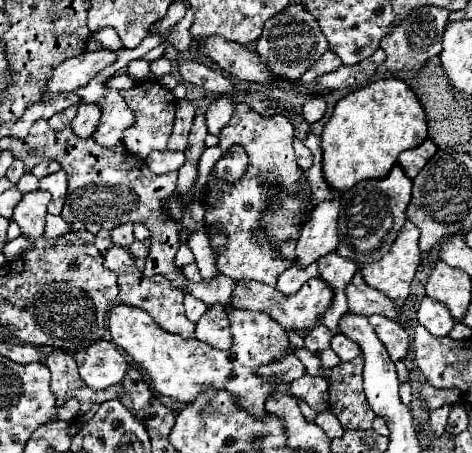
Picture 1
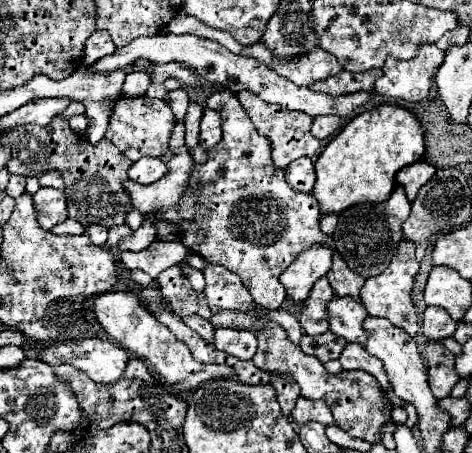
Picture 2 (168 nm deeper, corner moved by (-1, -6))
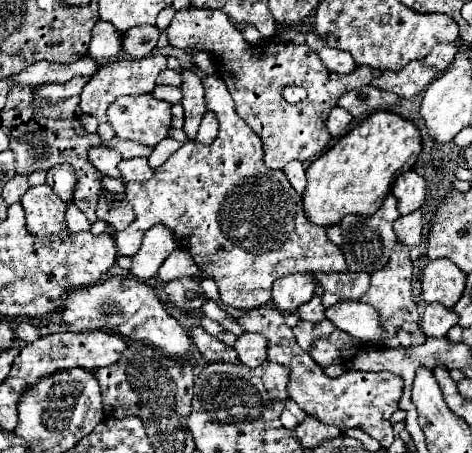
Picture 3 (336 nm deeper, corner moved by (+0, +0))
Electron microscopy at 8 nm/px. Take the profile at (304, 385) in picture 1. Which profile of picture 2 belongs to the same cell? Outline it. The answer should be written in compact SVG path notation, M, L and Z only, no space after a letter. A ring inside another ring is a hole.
M299 397L295 411L291 413L295 423L309 423L309 421L317 421L321 425L333 425L333 415L329 411L329 407L323 401L309 401Z

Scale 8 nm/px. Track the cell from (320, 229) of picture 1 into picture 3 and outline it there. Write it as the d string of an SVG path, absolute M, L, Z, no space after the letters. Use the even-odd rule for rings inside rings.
M306 271L306 273L292 273L286 275L278 281L274 281L272 287L272 301L276 305L276 309L284 311L284 313L292 313L298 309L298 305L310 301L310 297L314 295L318 283L314 279L314 273Z

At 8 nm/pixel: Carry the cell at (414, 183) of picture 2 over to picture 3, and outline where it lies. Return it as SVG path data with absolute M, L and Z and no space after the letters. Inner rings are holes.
M416 171L402 173L392 187L392 193L398 197L398 209L402 215L418 209L426 197L426 181Z

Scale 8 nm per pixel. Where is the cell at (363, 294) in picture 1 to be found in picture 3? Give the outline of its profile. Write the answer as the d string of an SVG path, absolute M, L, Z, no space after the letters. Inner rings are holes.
M218 75L204 77L202 83L206 91L206 107L214 111L220 119L220 133L210 145L202 145L198 141L184 143L168 161L164 161L156 169L152 179L142 183L130 181L126 185L126 199L134 207L136 219L128 229L118 231L114 235L120 255L128 257L136 255L144 233L150 227L162 223L174 231L178 245L190 251L202 275L216 279L216 285L220 289L220 299L224 301L224 305L238 309L264 307L272 299L270 297L272 283L288 273L300 273L300 271L346 273L348 267L340 247L326 237L324 227L318 227L316 223L310 223L306 219L302 197L292 189L286 175L282 171L274 171L264 165L262 141L236 113L226 83Z

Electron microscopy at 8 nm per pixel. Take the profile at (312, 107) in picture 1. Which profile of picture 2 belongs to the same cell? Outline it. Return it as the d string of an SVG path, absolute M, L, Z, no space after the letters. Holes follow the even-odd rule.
M327 115L327 117L315 117L311 133L317 139L327 139L329 135L335 135L341 129L341 119L335 115Z

